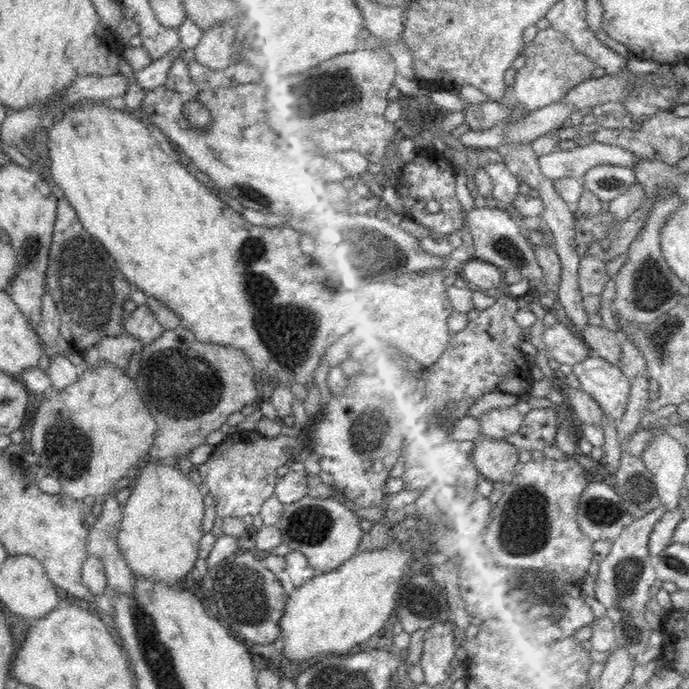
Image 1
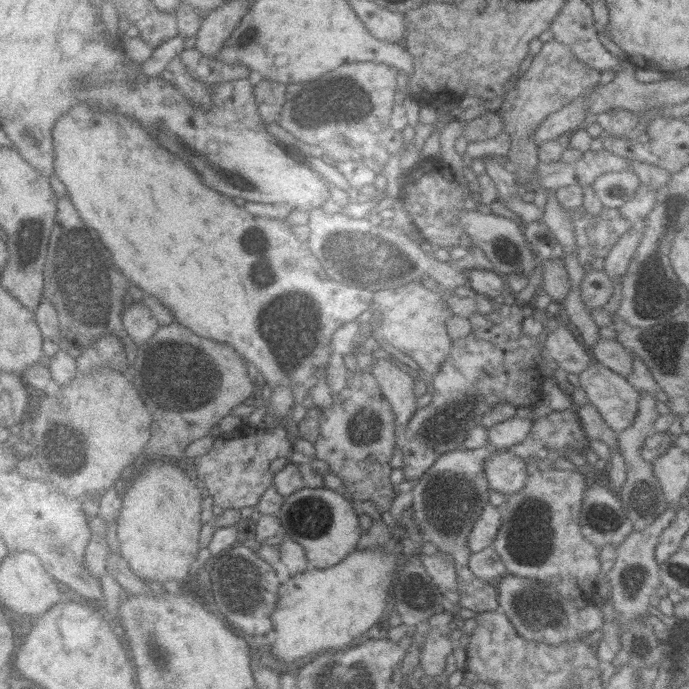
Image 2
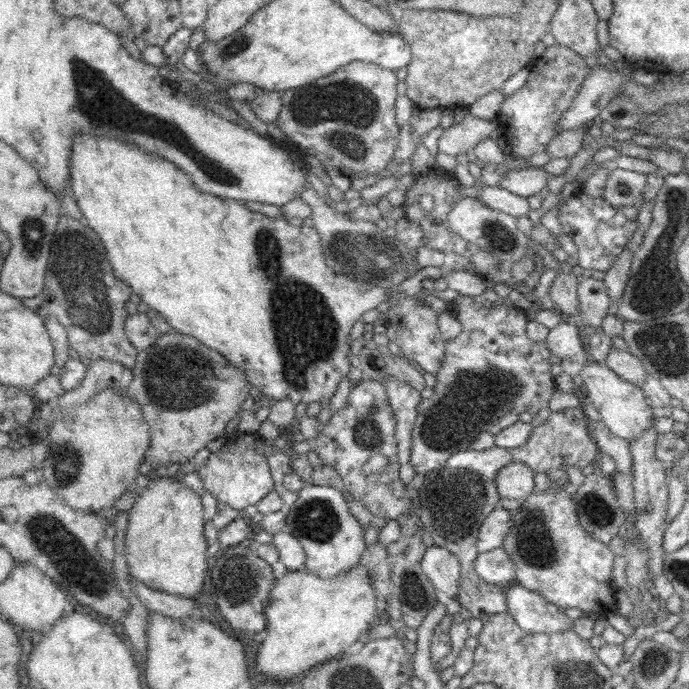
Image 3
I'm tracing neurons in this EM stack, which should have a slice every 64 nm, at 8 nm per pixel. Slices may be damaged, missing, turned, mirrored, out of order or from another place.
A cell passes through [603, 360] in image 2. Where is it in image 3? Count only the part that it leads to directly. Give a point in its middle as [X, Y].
[620, 361]

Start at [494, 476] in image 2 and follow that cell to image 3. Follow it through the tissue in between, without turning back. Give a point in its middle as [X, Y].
[516, 482]

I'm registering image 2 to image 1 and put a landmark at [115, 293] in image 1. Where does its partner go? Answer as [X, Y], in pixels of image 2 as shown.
[112, 285]

